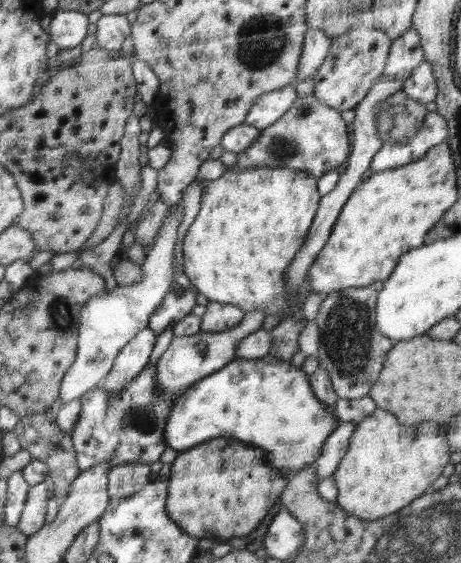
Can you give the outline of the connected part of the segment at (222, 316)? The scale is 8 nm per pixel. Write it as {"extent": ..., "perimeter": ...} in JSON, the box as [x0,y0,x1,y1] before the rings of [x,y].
{"extent":[201,301,245,332],"perimeter":[[[210,301],[205,307],[205,314],[201,317],[201,332],[230,330],[238,325],[245,316],[245,311],[237,305]]]}

